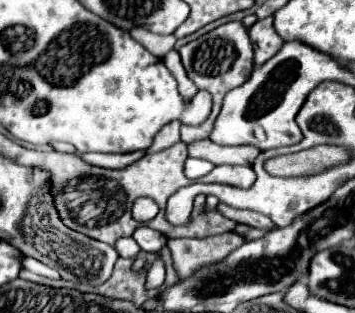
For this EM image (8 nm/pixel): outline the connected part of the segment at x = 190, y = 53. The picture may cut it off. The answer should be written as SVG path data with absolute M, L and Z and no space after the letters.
M227 22L227 24L207 32L205 36L181 46L179 54L181 54L181 62L187 70L187 76L195 82L195 86L199 90L207 90L213 98L213 108L211 108L211 114L209 114L207 122L203 122L201 126L187 126L187 124L181 126L181 140L185 144L191 144L191 142L203 140L211 134L213 122L215 122L215 118L221 110L223 96L229 90L241 86L249 78L249 74L253 70L253 48L251 48L251 40L247 36L245 26L241 22Z

